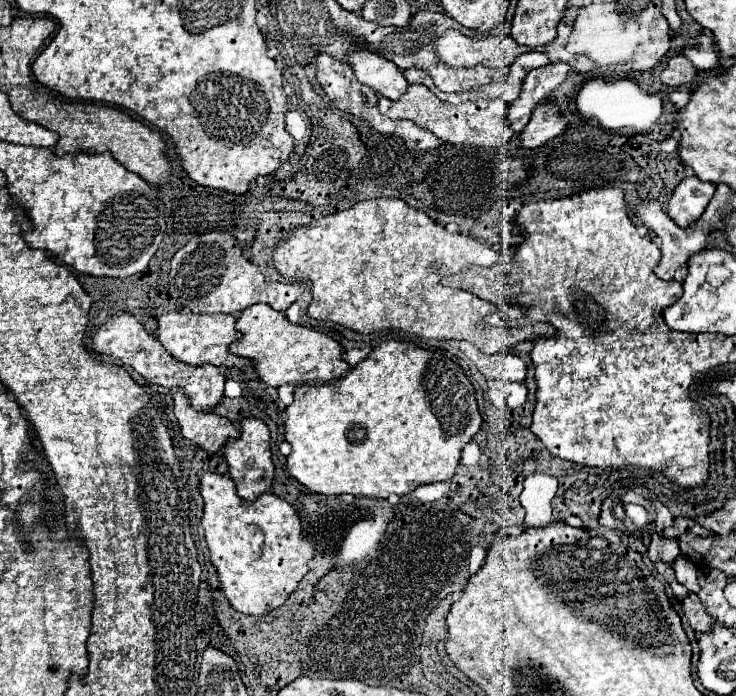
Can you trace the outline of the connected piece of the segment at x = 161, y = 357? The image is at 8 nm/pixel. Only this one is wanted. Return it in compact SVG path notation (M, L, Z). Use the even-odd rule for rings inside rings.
M130 314L116 316L108 320L94 336L92 348L102 356L118 358L124 366L134 368L140 376L150 380L152 384L164 386L164 388L182 388L188 396L192 408L200 412L210 412L224 396L224 374L216 366L188 366L184 362L178 362L174 356L170 356L162 344L156 340L156 336L148 334L144 326Z

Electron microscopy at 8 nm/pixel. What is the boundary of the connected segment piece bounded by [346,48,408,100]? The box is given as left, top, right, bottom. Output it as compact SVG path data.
M370 48L350 50L346 62L354 68L356 78L370 86L376 94L396 100L406 92L408 82L402 70L398 70L390 60L384 60L384 56L372 52Z

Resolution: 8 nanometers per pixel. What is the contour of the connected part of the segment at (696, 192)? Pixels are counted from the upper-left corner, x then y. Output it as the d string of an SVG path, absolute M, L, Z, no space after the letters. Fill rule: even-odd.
M686 176L686 180L678 184L668 202L668 216L680 228L688 228L704 214L704 208L714 196L714 188L714 184L702 182L696 176Z

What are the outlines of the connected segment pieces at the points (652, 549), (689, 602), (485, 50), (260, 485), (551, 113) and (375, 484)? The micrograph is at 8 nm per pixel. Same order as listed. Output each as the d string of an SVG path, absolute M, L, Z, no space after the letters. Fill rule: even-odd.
M652 534L652 542L648 546L648 558L652 562L666 562L666 564L672 564L674 558L680 554L680 548L678 548L678 542L676 540L668 540L660 534Z
M688 594L688 596L682 600L682 612L686 614L690 626L692 626L696 632L708 632L708 630L710 630L712 618L704 612L704 604L700 602L700 598L698 598L696 594Z
M448 30L436 40L436 52L452 68L484 64L500 70L504 66L510 66L520 54L528 52L528 48L516 44L510 36L501 38L492 35L480 40L465 36L458 30Z
M244 418L240 422L240 438L228 440L224 446L224 458L230 466L230 478L236 484L236 492L242 500L256 500L262 492L268 492L274 480L274 464L270 454L270 432L268 426L262 420L256 418Z
M542 102L534 108L530 122L524 126L520 140L524 148L538 148L566 130L566 118L560 116L554 102Z
M388 340L388 342L382 342L380 346L376 346L368 358L364 358L362 362L358 362L346 376L338 378L338 380L332 380L332 382L326 382L326 384L302 384L302 386L296 386L294 390L294 402L286 408L286 440L290 442L292 446L292 452L288 456L288 472L300 482L304 484L306 488L310 488L312 492L318 492L318 494L324 494L324 496L336 496L336 494L354 494L354 496L378 496L378 498L388 498L390 494L410 494L416 486L420 484L432 484L432 482L443 482L450 480L455 472L456 466L460 464L460 454L462 454L462 448L474 438L474 434L480 430L480 424L482 424L482 416L478 412L478 406L476 406L476 398L474 398L474 388L472 384L468 382L468 378L464 376L462 368L440 356L440 354L434 354L434 352L428 352L428 350L422 350L414 344L408 344L408 342L398 342L398 340ZM424 388L424 400L428 402L426 408L420 408L420 390Z

